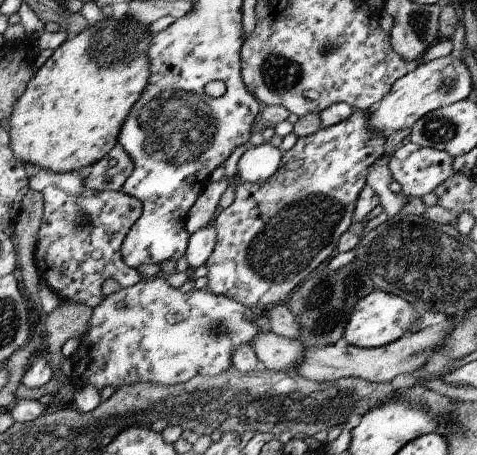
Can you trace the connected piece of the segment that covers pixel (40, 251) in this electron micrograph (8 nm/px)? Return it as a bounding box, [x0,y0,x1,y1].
[28,168,143,310]

